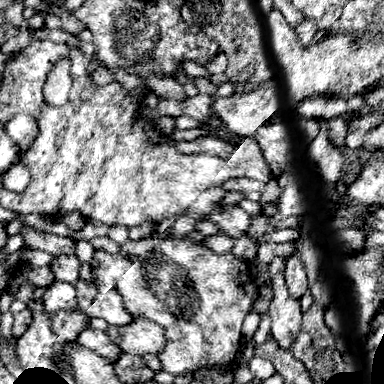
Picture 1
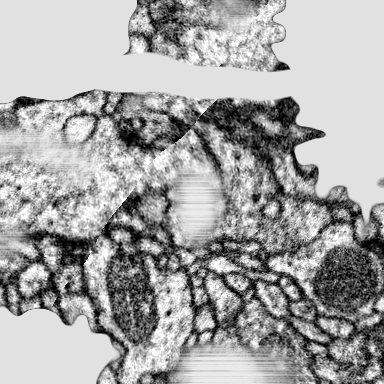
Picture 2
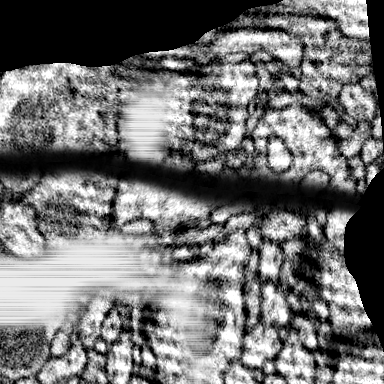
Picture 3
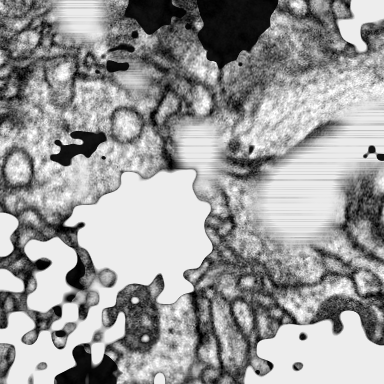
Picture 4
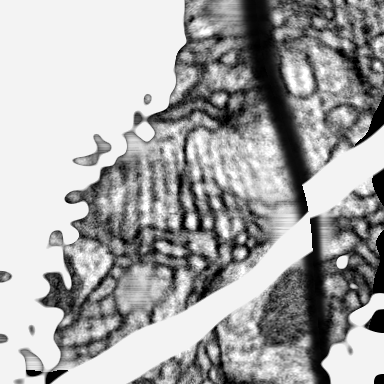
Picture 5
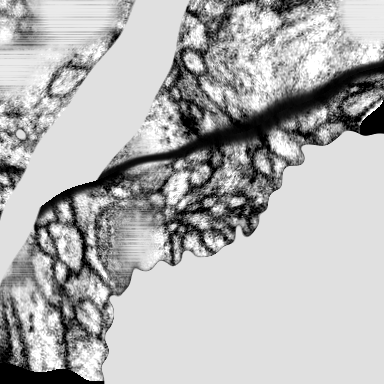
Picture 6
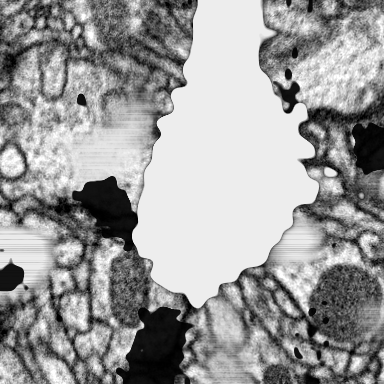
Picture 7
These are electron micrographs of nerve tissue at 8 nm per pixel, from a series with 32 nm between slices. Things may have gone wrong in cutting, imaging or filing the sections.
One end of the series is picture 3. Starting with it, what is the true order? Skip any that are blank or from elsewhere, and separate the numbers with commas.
3, 1, 5, 7, 4, 2, 6

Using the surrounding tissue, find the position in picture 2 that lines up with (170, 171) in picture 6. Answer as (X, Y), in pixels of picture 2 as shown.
(164, 199)

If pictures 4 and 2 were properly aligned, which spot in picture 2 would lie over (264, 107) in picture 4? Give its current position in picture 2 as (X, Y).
(207, 48)

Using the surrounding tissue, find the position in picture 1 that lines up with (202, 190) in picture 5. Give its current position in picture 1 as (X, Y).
(249, 184)

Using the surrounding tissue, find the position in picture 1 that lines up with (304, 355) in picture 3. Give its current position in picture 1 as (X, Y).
(27, 339)

